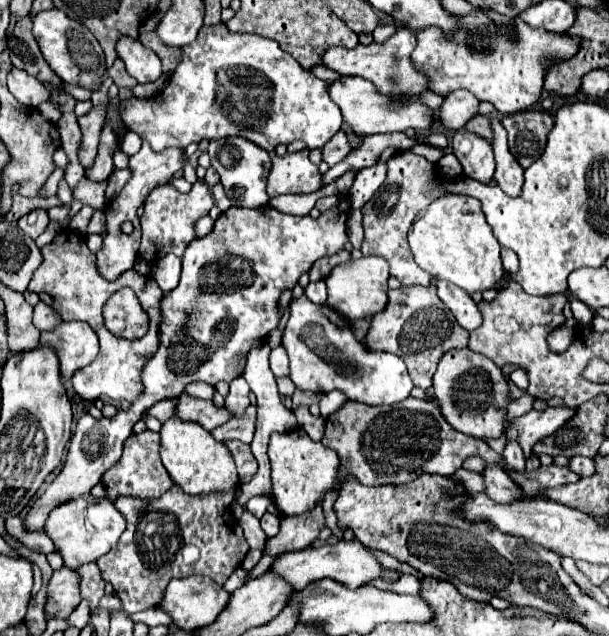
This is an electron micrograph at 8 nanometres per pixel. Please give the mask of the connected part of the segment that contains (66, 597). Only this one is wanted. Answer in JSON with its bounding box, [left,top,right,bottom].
[44,568,80,618]

